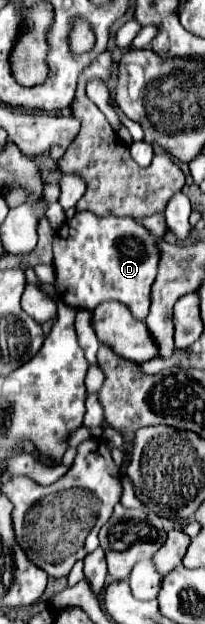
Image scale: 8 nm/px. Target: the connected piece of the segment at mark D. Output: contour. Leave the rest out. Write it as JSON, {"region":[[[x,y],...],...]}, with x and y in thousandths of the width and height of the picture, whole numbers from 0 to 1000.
{"region":[[[376,340],[346,353],[327,353],[268,375],[259,385],[259,429],[268,429],[268,465],[288,474],[317,471],[317,487],[376,497],[444,497],[493,484],[571,481],[610,487],[639,503],[668,513],[707,513],[727,503],[727,478],[737,478],[737,458],[766,442],[766,423],[776,423],[785,404],[766,397],[766,378],[746,378],[707,362],[688,362],[659,349],[571,349],[571,346],[512,346],[483,349],[444,340]]]}

